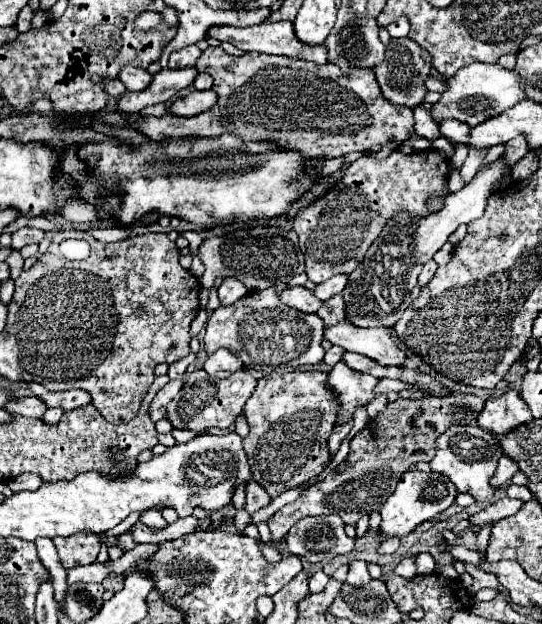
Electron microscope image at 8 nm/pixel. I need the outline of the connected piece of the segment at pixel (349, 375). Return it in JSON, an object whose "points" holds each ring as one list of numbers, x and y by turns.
{"points":[[338,361,330,371,330,387,338,393,338,403,342,407,338,415,338,423,352,419,354,409,358,405,366,405,374,399,374,387,378,379,368,373,358,373,348,365]]}

